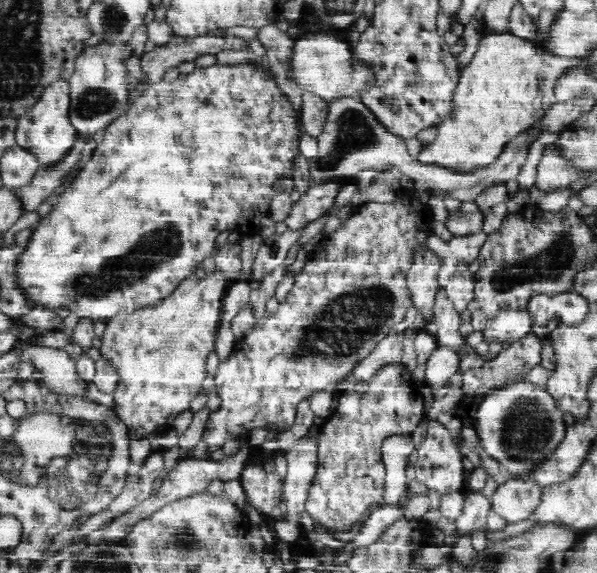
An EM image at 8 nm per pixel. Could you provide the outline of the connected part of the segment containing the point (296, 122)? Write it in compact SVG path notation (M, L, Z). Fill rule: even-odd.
M216 62L213 65L208 65L207 67L197 67L187 74L179 74L179 77L173 81L160 80L158 83L149 85L147 89L144 90L144 94L141 97L137 97L136 101L128 105L126 112L115 116L112 121L105 127L105 134L103 136L103 141L99 145L92 145L91 151L87 157L87 161L84 166L80 169L80 172L76 175L75 187L73 189L65 189L65 191L59 194L53 202L54 207L49 211L49 213L41 219L40 225L36 226L35 231L33 231L31 241L27 245L27 249L21 255L21 261L19 261L19 276L21 276L21 282L23 286L27 288L27 292L30 293L32 299L38 301L39 307L49 307L53 309L54 307L68 307L69 311L76 312L79 317L91 317L96 320L107 321L118 315L131 314L139 309L147 309L147 307L155 307L157 304L161 304L165 299L168 299L175 291L181 286L183 281L193 277L193 275L202 274L203 272L203 261L209 259L209 257L215 257L217 248L217 237L225 231L237 231L244 237L247 236L260 236L261 221L267 219L271 213L271 203L273 197L279 193L275 189L275 185L283 179L292 179L293 175L297 174L298 160L302 157L301 151L299 151L299 143L301 143L301 137L305 135L305 130L303 130L303 120L301 115L301 106L295 106L294 102L288 97L288 94L281 89L278 85L277 79L275 77L275 72L269 67L266 62L263 65L258 65L258 63L233 63L231 65L221 64Z

